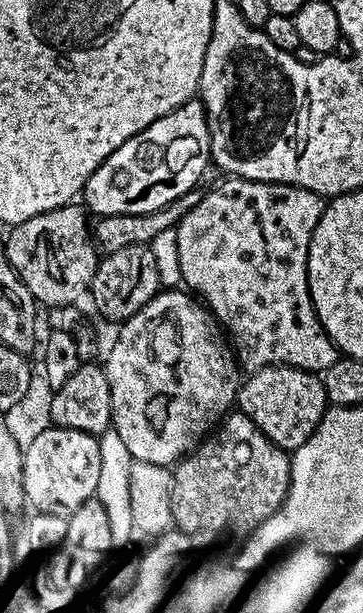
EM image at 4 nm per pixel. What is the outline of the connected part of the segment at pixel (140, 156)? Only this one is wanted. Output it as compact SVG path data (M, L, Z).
M199 99L187 100L118 146L118 150L114 150L114 154L110 154L94 174L90 174L84 183L83 207L96 218L110 214L150 214L162 210L162 206L197 187L196 183L208 164L210 168L211 151L208 113Z

